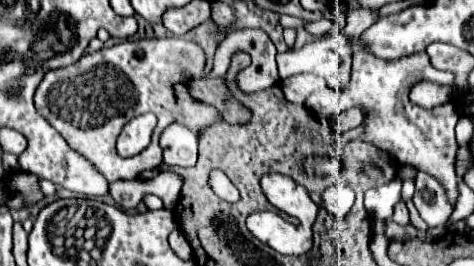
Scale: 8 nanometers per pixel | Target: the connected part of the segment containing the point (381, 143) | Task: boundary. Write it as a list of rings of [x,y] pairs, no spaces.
[[[358,52],[352,60],[352,76],[346,84],[346,92],[336,92],[328,88],[326,94],[314,94],[308,102],[308,110],[312,110],[314,114],[340,114],[342,108],[364,110],[366,130],[360,134],[360,140],[392,154],[398,164],[412,164],[418,170],[436,176],[446,188],[450,202],[454,204],[458,196],[458,176],[454,172],[454,156],[458,150],[454,126],[458,122],[458,112],[452,102],[432,110],[410,104],[408,92],[416,82],[422,81],[422,74],[426,80],[440,85],[454,84],[454,74],[434,70],[426,52],[410,54],[396,60],[380,60],[370,56],[368,52]]]

